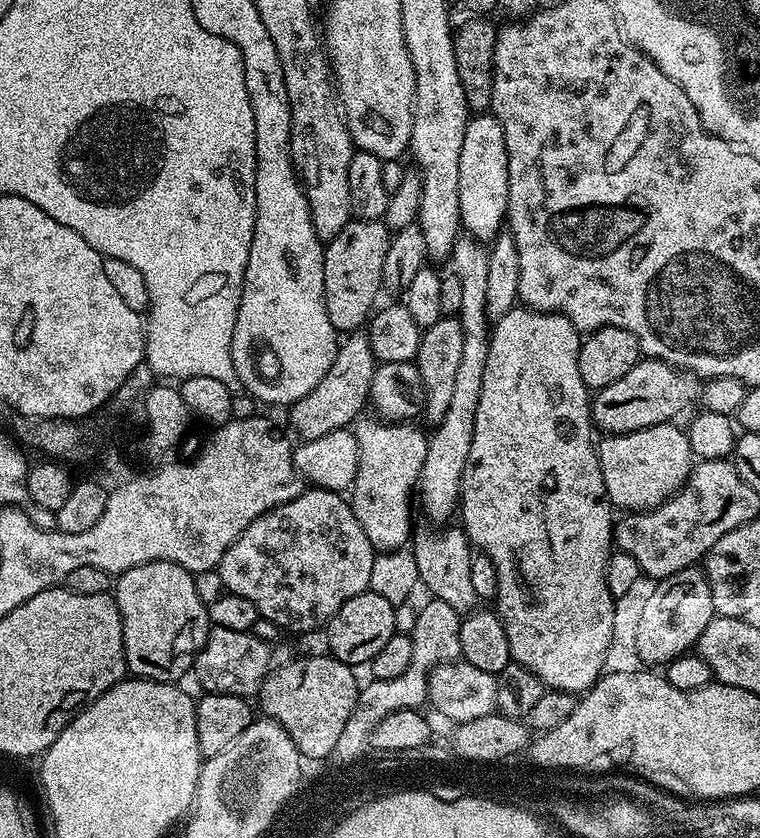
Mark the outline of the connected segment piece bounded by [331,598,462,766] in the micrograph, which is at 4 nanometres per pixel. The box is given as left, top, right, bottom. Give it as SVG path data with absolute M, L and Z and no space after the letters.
M433 598L426 599L424 605L419 605L416 613L416 621L411 630L412 645L414 646L414 658L410 658L410 666L402 678L390 678L389 680L367 681L368 685L361 687L356 693L356 705L350 714L350 719L346 722L346 727L342 730L342 738L338 738L338 746L334 746L331 759L341 760L344 766L357 763L362 757L365 749L366 738L372 735L374 726L386 718L386 714L406 710L404 704L406 696L412 696L416 702L416 709L420 710L428 704L428 676L432 669L440 664L456 662L461 659L460 643L458 634L460 633L461 613L451 609L446 602Z

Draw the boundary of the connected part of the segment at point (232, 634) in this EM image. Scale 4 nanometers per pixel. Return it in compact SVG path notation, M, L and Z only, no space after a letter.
M211 627L206 642L192 663L192 672L205 693L226 694L252 698L259 693L273 663L271 645L249 632Z

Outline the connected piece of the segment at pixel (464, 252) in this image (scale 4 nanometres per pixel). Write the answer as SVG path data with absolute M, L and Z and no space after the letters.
M471 234L457 236L450 257L451 271L460 279L462 285L462 306L458 313L458 319L462 326L462 363L458 365L458 374L454 381L454 395L450 398L450 410L442 418L442 422L435 425L434 431L428 436L428 449L426 450L426 462L422 466L420 483L418 485L418 498L424 502L425 512L434 522L448 522L457 511L460 503L460 479L466 466L466 458L470 454L470 442L474 438L474 414L478 414L478 394L482 390L482 374L488 357L490 343L490 321L486 310L486 285L488 276L488 248Z

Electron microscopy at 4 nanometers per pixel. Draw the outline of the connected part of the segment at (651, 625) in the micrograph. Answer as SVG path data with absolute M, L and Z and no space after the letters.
M699 567L675 572L655 587L648 601L641 606L640 617L636 620L636 656L644 666L666 666L674 658L695 649L696 639L702 630L706 630L714 615L710 586Z

